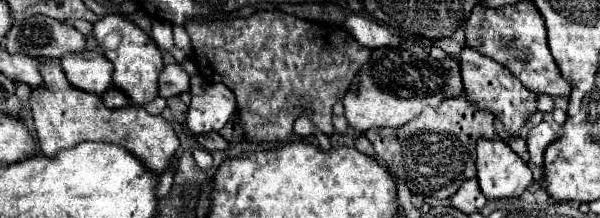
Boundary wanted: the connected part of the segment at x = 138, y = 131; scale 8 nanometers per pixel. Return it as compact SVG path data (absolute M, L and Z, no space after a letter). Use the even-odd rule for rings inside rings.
M43 61L41 75L45 87L31 89L29 107L33 113L43 155L55 157L61 149L77 145L81 141L103 141L123 145L155 173L163 173L167 169L173 153L179 149L179 137L161 115L149 115L143 107L135 105L123 109L107 109L101 101L101 95L85 93L81 89L71 87L65 79L65 73L61 73L59 61Z

